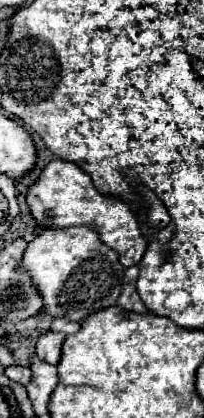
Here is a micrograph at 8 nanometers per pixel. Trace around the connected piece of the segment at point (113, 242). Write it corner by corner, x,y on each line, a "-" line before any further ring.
53,159
41,173
39,181
29,189
27,203
39,225
37,231
43,227
69,227
69,225
95,227
101,233
101,241
119,253
119,261
123,267
137,265
147,249
149,239
143,235
139,215
135,214
133,207
123,203
119,197
99,193
89,175
85,175
85,171
81,171
71,161

